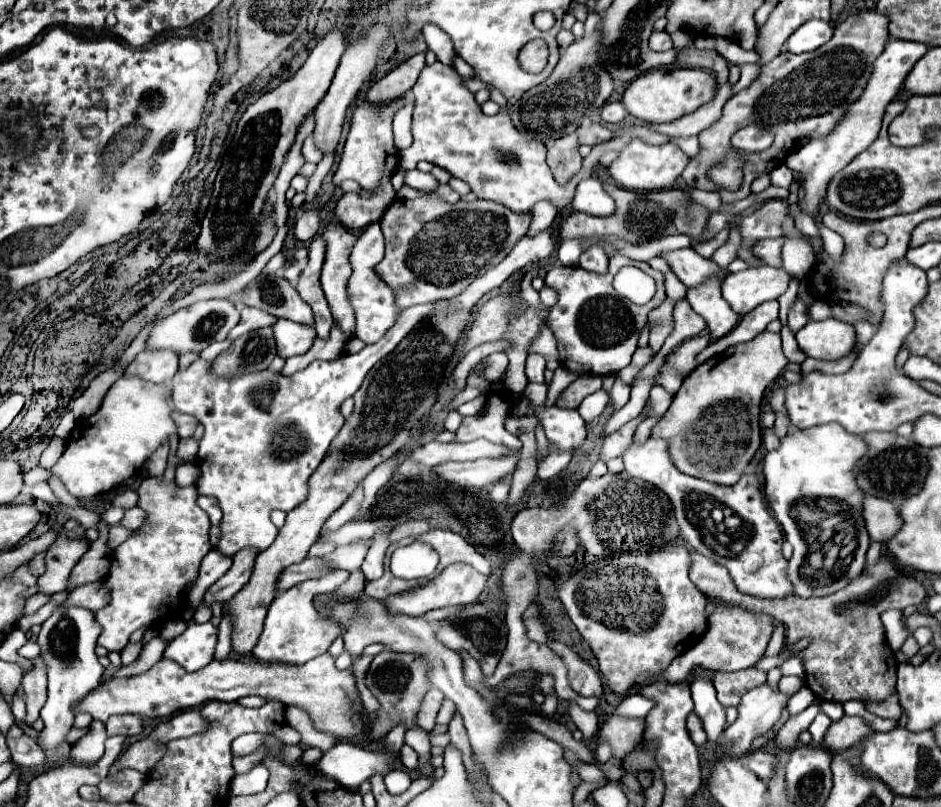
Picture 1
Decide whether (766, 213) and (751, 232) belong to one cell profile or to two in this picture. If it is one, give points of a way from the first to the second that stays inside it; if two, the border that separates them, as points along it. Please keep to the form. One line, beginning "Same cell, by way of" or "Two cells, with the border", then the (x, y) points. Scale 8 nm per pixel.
Same cell, by way of (756, 232)

